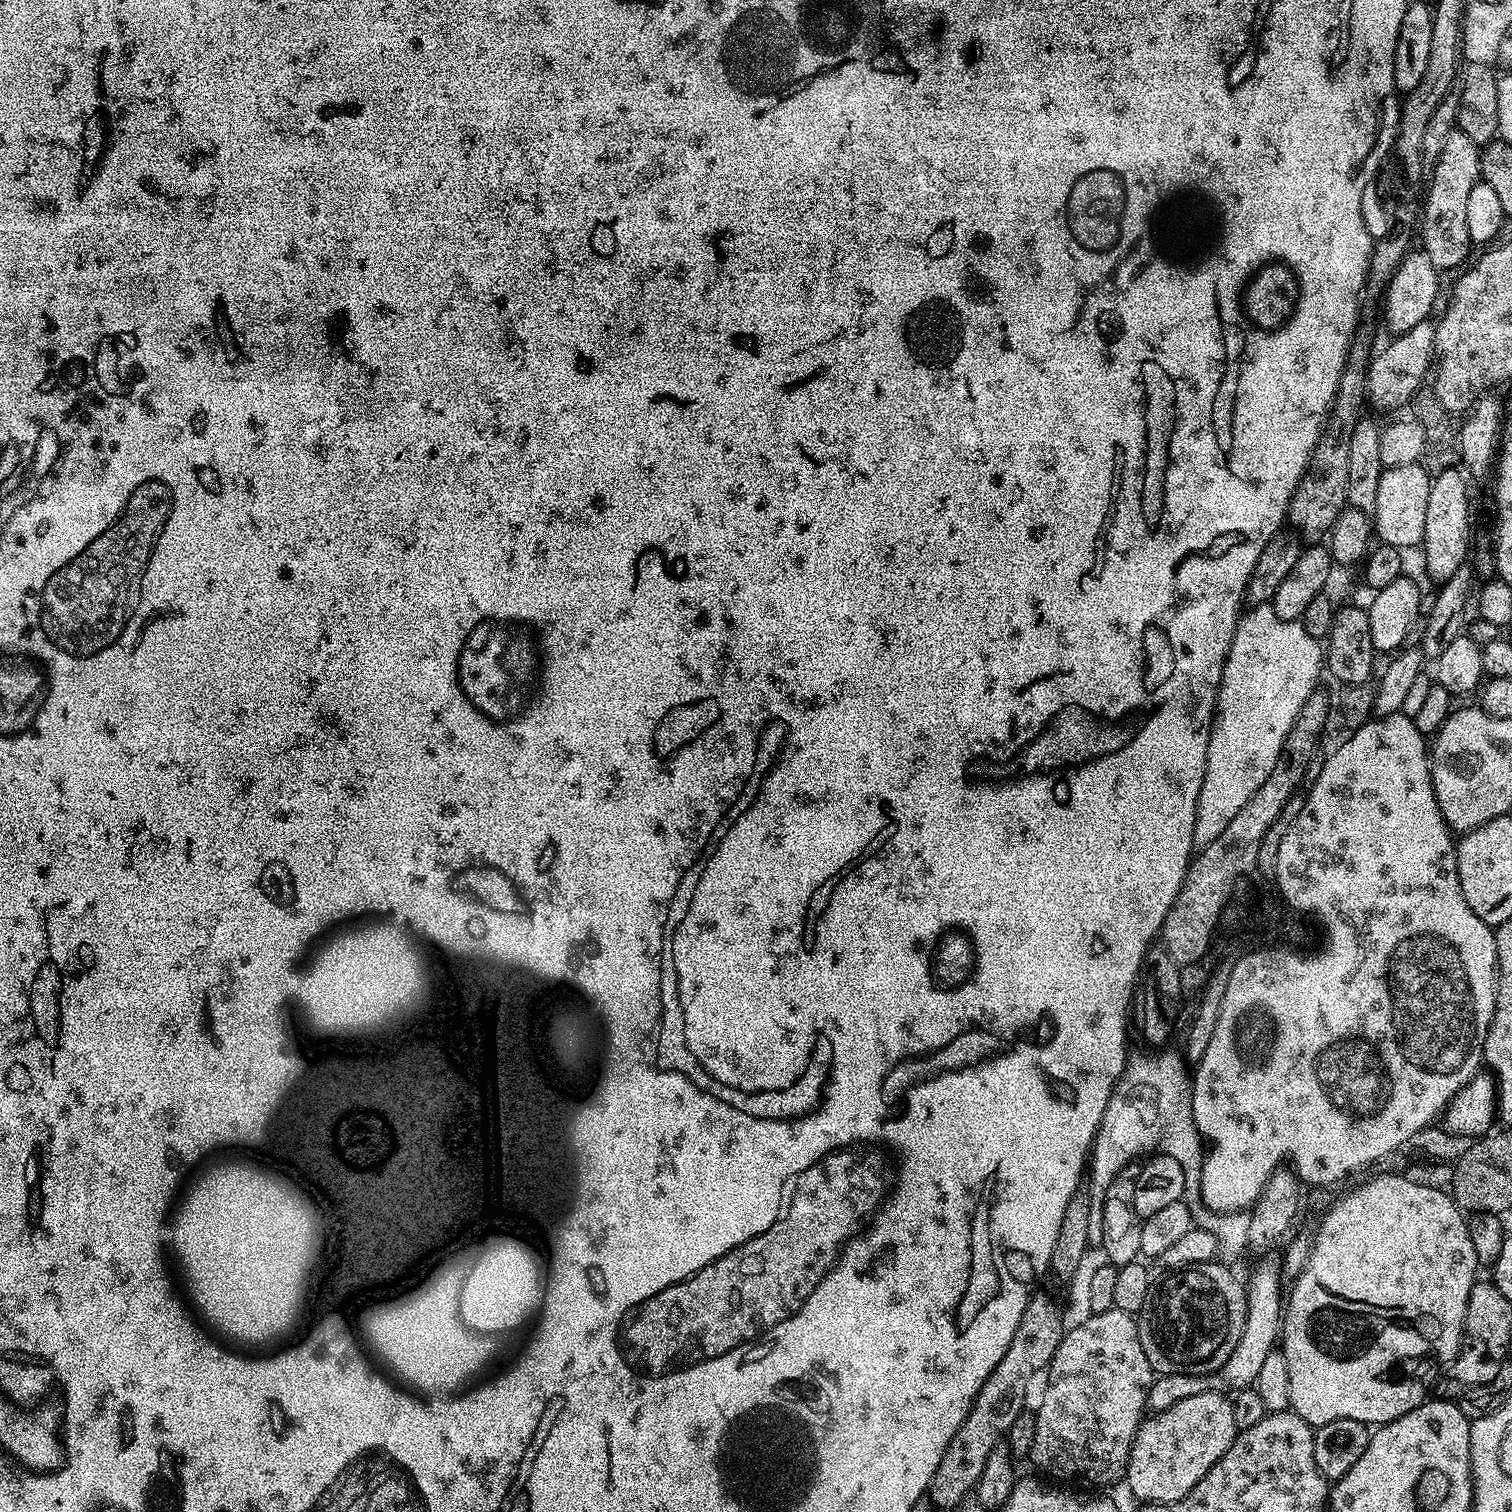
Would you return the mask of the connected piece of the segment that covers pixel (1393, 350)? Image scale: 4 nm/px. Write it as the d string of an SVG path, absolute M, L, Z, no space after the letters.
M1431 319L1418 322L1414 330L1406 330L1391 337L1384 349L1377 351L1368 362L1368 387L1366 400L1380 412L1392 412L1395 408L1411 405L1420 388L1430 376L1436 354L1436 326Z

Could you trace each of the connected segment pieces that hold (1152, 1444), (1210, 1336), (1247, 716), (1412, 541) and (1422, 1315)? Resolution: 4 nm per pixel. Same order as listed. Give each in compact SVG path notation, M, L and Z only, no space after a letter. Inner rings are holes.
M1207 1392L1194 1394L1194 1398L1182 1398L1182 1402L1174 1402L1170 1410L1149 1415L1137 1429L1128 1459L1126 1485L1137 1496L1137 1501L1146 1504L1178 1502L1186 1498L1186 1494L1190 1494L1190 1490L1194 1490L1194 1486L1202 1482L1210 1466L1214 1466L1214 1462L1221 1460L1226 1450L1230 1450L1236 1440L1237 1431L1232 1402L1225 1393Z
M1209 1262L1173 1271L1161 1284L1159 1281L1148 1293L1135 1322L1142 1350L1146 1350L1146 1358L1153 1373L1165 1376L1171 1372L1184 1372L1189 1376L1209 1376L1218 1371L1230 1354L1234 1354L1234 1346L1238 1346L1238 1338L1242 1338L1242 1330L1246 1326L1247 1313L1248 1294L1245 1285L1241 1281L1239 1284L1235 1274L1223 1268L1220 1262Z
M1271 603L1253 605L1236 623L1234 638L1230 642L1228 657L1222 670L1222 682L1216 699L1216 714L1212 718L1212 733L1206 746L1206 774L1202 778L1202 790L1198 794L1196 821L1194 822L1193 849L1210 846L1230 821L1258 794L1259 788L1270 778L1278 758L1284 753L1284 744L1290 730L1302 710L1302 702L1317 691L1322 676L1326 652L1321 641L1306 634L1300 620L1283 620L1274 614Z
M1421 463L1385 469L1372 511L1373 529L1381 543L1401 550L1423 543L1430 484L1431 475Z
M1404 1174L1376 1176L1361 1188L1348 1192L1320 1220L1316 1240L1311 1241L1308 1260L1304 1268L1291 1281L1292 1293L1287 1293L1282 1308L1282 1351L1286 1358L1286 1370L1290 1376L1290 1398L1288 1408L1308 1424L1319 1426L1326 1422L1338 1422L1350 1418L1369 1426L1389 1424L1402 1414L1414 1410L1424 1403L1429 1395L1428 1383L1436 1376L1440 1367L1451 1365L1460 1349L1460 1336L1464 1333L1466 1302L1470 1298L1472 1285L1477 1283L1478 1265L1474 1248L1470 1243L1468 1221L1465 1213L1447 1191L1431 1188L1425 1182L1409 1180Z

